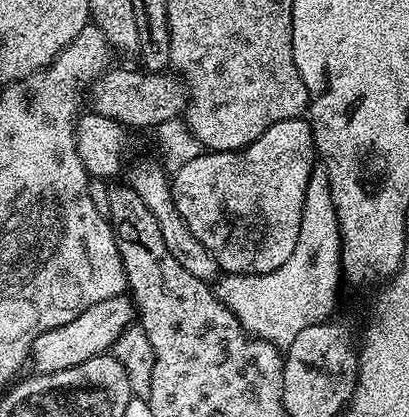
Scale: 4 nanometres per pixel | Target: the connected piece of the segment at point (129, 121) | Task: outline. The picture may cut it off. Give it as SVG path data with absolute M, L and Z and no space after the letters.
M109 68L101 78L93 82L92 107L97 115L116 120L128 129L154 129L162 122L179 118L186 108L188 96L185 84L175 74L169 72L147 72L142 69Z

